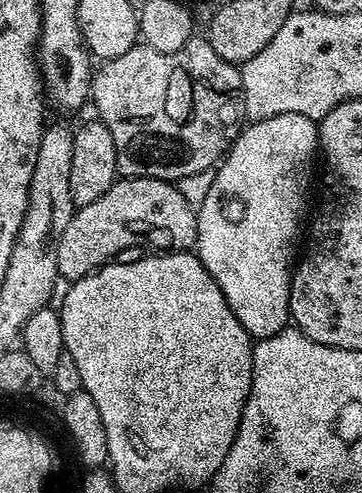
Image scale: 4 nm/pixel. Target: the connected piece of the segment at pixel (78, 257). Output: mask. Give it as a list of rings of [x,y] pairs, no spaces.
[[[130,177],[128,179],[118,180],[112,185],[112,187],[96,199],[95,202],[89,203],[86,206],[78,208],[74,212],[71,223],[67,223],[67,231],[63,231],[63,235],[59,239],[59,247],[57,248],[57,271],[62,278],[66,277],[66,282],[72,283],[75,281],[82,281],[83,278],[89,276],[90,273],[96,273],[102,265],[110,264],[114,260],[113,257],[116,253],[121,253],[124,249],[129,249],[132,245],[137,245],[141,240],[145,240],[147,244],[150,245],[150,250],[153,251],[189,251],[196,246],[197,243],[197,215],[194,206],[189,206],[189,201],[180,193],[178,186],[176,184],[170,183],[168,181],[160,181],[154,177]]]

